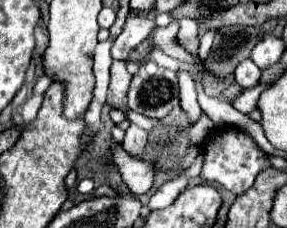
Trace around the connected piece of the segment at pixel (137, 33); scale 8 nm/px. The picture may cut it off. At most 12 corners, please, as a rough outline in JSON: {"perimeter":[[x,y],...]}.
{"perimeter":[[126,19],[111,48],[127,63],[131,51],[151,33],[153,21]]}

